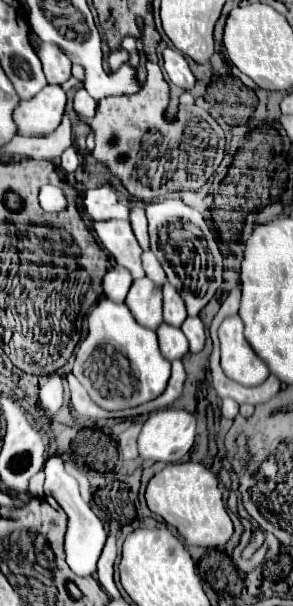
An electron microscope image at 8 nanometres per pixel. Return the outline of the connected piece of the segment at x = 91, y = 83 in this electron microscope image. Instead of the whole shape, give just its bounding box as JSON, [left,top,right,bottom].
[83,59,143,101]

